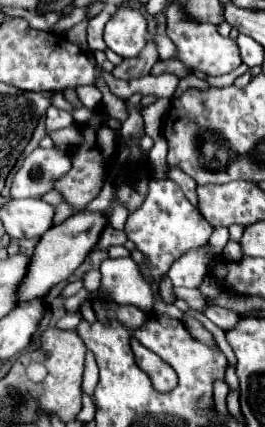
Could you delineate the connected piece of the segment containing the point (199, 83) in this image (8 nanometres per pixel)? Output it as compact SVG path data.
M187 76L187 78L183 78L183 80L179 82L177 94L183 94L187 88L201 88L201 90L205 90L205 88L209 88L209 82L207 82L207 80L201 80L201 78L197 78L197 76Z

